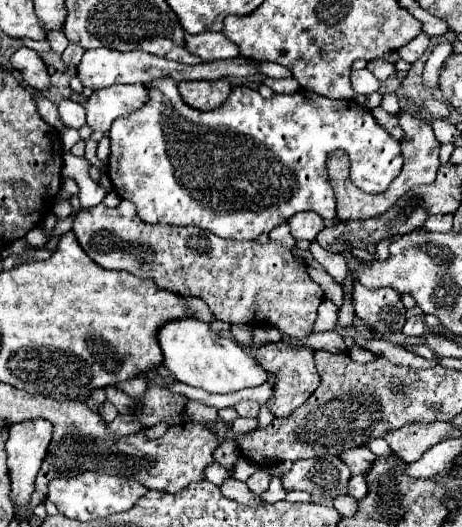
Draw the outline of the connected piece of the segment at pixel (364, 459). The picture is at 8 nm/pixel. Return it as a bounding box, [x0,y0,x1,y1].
[341,446,377,476]

